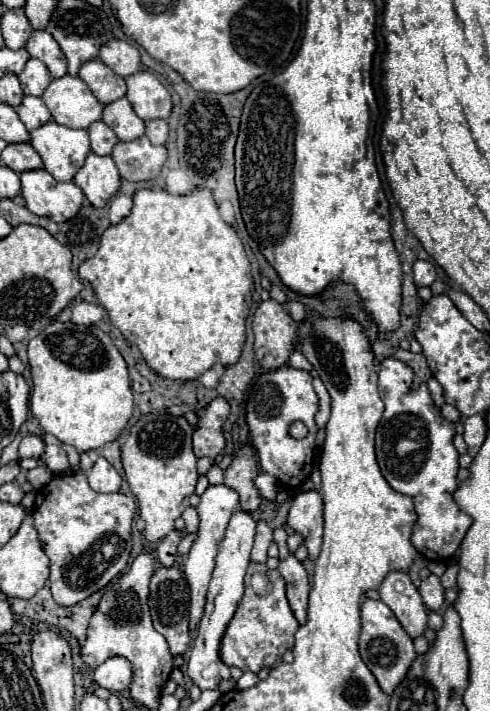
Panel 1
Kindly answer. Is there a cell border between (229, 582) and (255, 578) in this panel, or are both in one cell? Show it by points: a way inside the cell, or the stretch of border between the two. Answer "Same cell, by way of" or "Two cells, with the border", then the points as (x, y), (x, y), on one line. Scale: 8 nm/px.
Two cells, with the border (224, 662), (220, 659), (220, 643), (226, 632), (226, 627), (232, 620), (238, 608), (238, 603), (245, 593), (245, 574), (251, 561)

